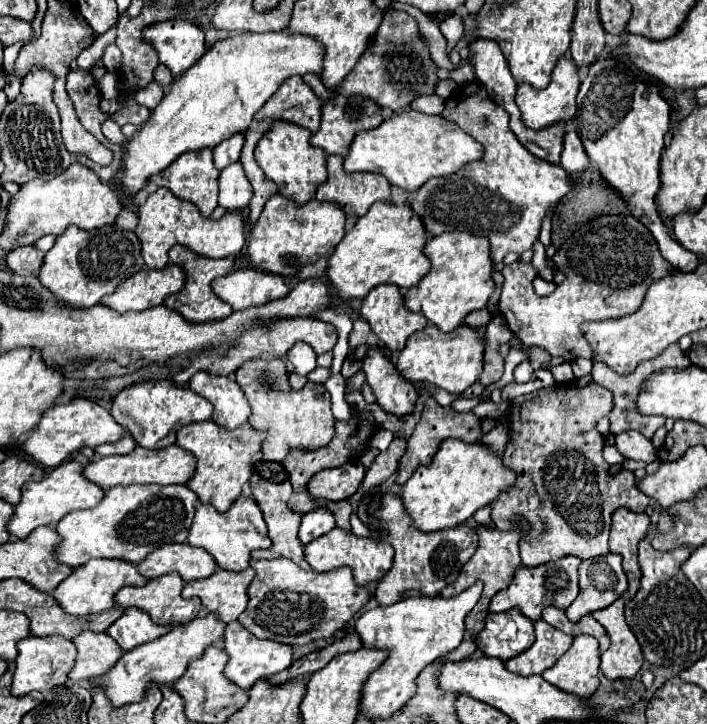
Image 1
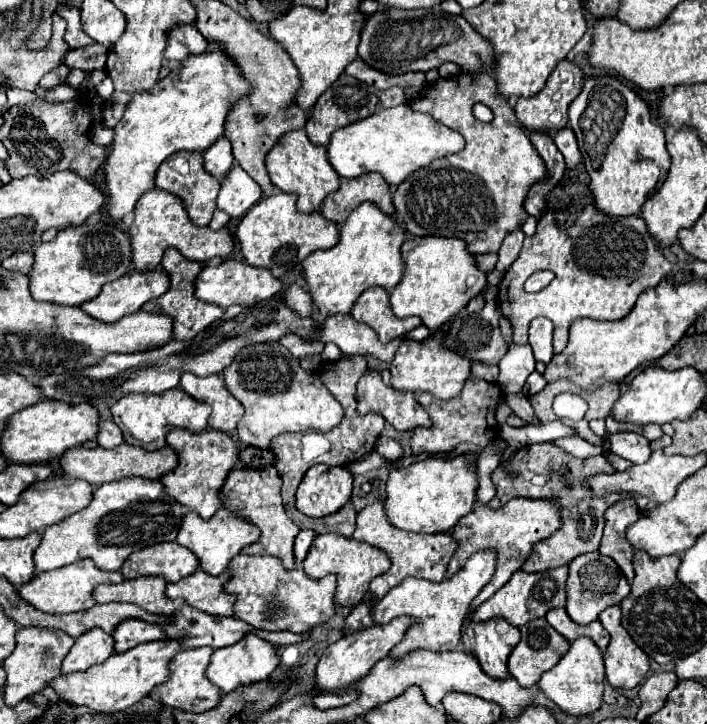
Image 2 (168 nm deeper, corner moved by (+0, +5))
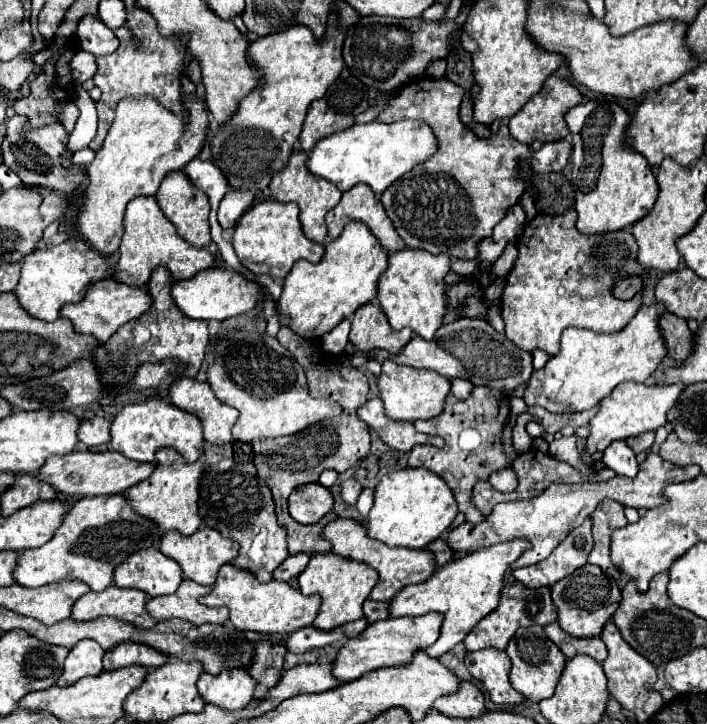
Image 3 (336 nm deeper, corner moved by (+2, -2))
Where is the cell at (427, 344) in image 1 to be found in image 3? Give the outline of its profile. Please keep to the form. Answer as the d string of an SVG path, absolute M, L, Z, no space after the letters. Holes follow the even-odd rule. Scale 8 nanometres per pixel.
M389 359L383 363L383 373L377 383L379 383L379 397L385 403L385 413L397 421L417 421L437 417L445 407L447 395L451 393L451 379L427 369L397 365L395 361Z

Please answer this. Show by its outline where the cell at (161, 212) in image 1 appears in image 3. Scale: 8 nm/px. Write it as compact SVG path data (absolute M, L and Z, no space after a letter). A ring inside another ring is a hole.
M135 197L133 201L129 201L127 211L125 211L125 235L119 247L119 281L127 283L127 285L137 285L143 287L149 277L151 271L159 265L165 265L175 281L181 279L191 279L195 273L213 267L215 263L215 255L209 253L207 249L197 249L191 243L187 243L175 229L175 225L165 217L165 213L161 211L159 203L155 201L155 197Z

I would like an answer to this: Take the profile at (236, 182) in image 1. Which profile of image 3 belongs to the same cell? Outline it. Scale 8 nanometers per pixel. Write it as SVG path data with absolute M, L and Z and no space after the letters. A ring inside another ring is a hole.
M233 187L225 193L225 197L219 203L217 217L223 229L231 229L237 225L241 215L253 205L253 193L249 191L235 191Z

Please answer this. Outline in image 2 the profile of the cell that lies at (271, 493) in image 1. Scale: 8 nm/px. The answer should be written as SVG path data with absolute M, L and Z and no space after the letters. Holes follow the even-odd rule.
M273 466L265 468L231 468L227 474L227 480L219 492L223 506L233 512L235 516L243 520L251 520L261 532L259 542L247 546L241 550L241 554L269 554L281 560L281 564L287 570L295 568L295 558L293 558L293 540L299 534L299 528L293 524L293 520L285 514L283 502L281 502L281 478Z

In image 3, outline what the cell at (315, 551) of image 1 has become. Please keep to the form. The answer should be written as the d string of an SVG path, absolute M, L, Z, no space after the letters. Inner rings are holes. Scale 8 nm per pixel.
M315 553L307 565L307 569L299 575L299 589L303 595L313 595L319 593L323 603L317 619L313 621L315 627L321 629L331 629L345 625L349 621L361 619L363 617L363 601L369 597L371 589L377 585L377 571L373 567L367 567L361 561L355 559L345 559L341 555L333 553Z

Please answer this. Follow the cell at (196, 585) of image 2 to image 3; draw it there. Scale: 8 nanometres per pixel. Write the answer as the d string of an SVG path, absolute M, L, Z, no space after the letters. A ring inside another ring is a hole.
M183 579L183 583L179 585L179 589L175 593L151 597L147 601L147 611L151 617L155 617L159 621L179 617L179 619L191 621L195 625L225 623L229 619L227 607L213 609L213 607L199 603L199 599L211 591L213 591L213 587L203 587L191 579Z

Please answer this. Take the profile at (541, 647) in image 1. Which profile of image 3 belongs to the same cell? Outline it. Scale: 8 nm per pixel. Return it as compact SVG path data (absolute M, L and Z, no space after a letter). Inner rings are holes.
M529 625L529 627L517 629L505 651L511 657L511 673L509 673L511 685L525 699L541 701L541 699L547 699L553 695L567 659L565 659L565 655L561 655L557 645L545 635L541 625Z

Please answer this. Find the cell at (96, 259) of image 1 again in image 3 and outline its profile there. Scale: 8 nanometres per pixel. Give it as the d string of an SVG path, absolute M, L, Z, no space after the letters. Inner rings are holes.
M71 239L61 245L35 249L33 253L29 253L23 259L21 279L15 287L15 293L19 297L21 307L29 315L43 321L55 321L59 319L59 311L65 303L79 303L85 297L89 285L107 279L109 271L111 267L107 263L107 257L87 247L85 241Z

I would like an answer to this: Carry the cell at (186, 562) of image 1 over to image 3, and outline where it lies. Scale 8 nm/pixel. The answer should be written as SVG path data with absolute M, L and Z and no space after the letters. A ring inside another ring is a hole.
M141 549L141 551L133 553L127 561L123 561L121 565L115 567L115 585L117 587L141 589L141 591L147 591L149 597L175 593L177 587L181 585L181 581L183 581L183 571L181 571L179 563L175 559L169 559L167 555L163 555L159 549Z

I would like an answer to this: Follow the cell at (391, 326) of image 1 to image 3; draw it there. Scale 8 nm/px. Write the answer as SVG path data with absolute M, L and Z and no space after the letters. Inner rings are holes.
M365 303L353 313L349 341L359 351L385 349L389 353L397 353L411 337L413 337L411 329L401 331L391 329L383 309L375 303Z

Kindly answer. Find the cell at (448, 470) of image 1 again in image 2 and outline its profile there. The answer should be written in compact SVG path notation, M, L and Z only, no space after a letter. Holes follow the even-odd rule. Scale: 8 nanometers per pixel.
M463 456L443 460L427 458L413 462L407 468L391 470L385 484L385 514L387 520L407 532L437 534L449 532L459 518L471 512L477 490L475 464L467 464Z

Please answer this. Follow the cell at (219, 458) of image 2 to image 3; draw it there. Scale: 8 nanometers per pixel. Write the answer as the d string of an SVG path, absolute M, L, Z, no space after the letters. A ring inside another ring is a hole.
M173 447L159 449L155 461L157 467L153 475L125 493L129 497L129 503L133 503L133 509L137 509L137 513L153 519L161 529L179 529L183 535L193 535L203 523L199 515L199 485L205 473L205 465L201 461L187 463Z

